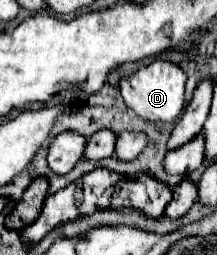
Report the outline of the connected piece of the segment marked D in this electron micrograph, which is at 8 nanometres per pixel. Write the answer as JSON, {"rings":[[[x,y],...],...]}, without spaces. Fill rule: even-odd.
{"rings":[[[156,60],[134,72],[130,78],[120,80],[120,92],[126,106],[148,122],[176,120],[184,106],[184,86],[186,86],[186,72],[168,60]]]}

